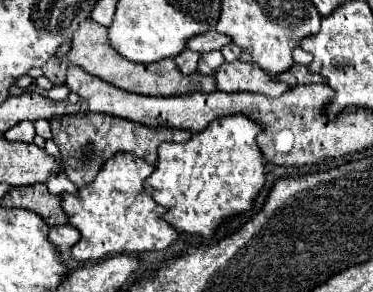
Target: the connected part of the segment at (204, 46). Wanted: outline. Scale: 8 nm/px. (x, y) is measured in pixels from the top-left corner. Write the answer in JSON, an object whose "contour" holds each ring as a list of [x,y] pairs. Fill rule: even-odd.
{"contour":[[[211,30],[211,32],[197,34],[197,36],[189,38],[189,40],[187,40],[187,48],[193,50],[193,52],[199,52],[199,54],[205,54],[205,52],[211,52],[211,50],[221,50],[221,48],[227,46],[229,42],[231,42],[229,36]]]}

